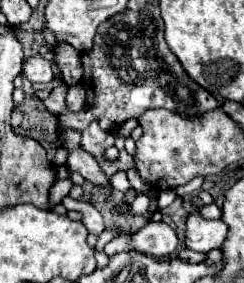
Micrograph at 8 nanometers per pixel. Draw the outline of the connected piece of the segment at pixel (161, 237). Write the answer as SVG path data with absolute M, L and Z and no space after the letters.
M163 221L147 223L143 229L131 235L121 235L105 245L107 255L123 251L139 251L151 257L169 257L175 253L175 249L177 249L177 235Z

